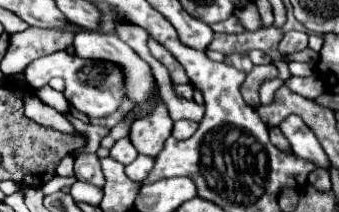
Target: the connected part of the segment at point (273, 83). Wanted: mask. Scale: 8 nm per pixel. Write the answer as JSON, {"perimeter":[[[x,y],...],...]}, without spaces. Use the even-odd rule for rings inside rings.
{"perimeter":[[[279,78],[264,81],[259,89],[261,104],[266,105],[268,102],[273,101],[275,91],[282,85],[284,85],[284,81]]]}

